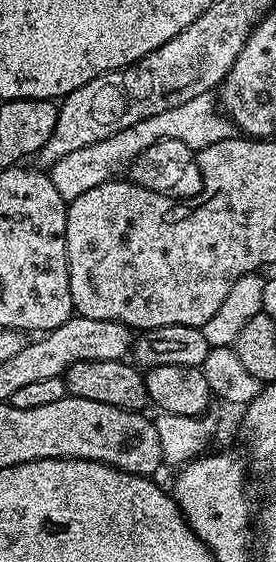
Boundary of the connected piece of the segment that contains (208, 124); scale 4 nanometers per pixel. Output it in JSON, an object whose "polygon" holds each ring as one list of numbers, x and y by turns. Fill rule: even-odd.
{"polygon":[[211,93,197,95,197,99,181,103,181,107,169,107,169,111,161,111,161,115,149,115,149,119,141,119,141,123,133,123,133,127,125,127,125,131,109,135,109,139,101,139,101,143,81,147,81,151,73,151,73,155,65,155,65,159,50,166,49,176,53,187,57,187,64,201,70,203,77,199,77,195,85,195,85,191,105,183,112,175,122,174,119,172,122,169,124,172,145,147,153,147,153,143,161,139,177,139,198,151,213,147,213,143,221,143,221,139,229,139,236,133,235,126,223,116]]}

